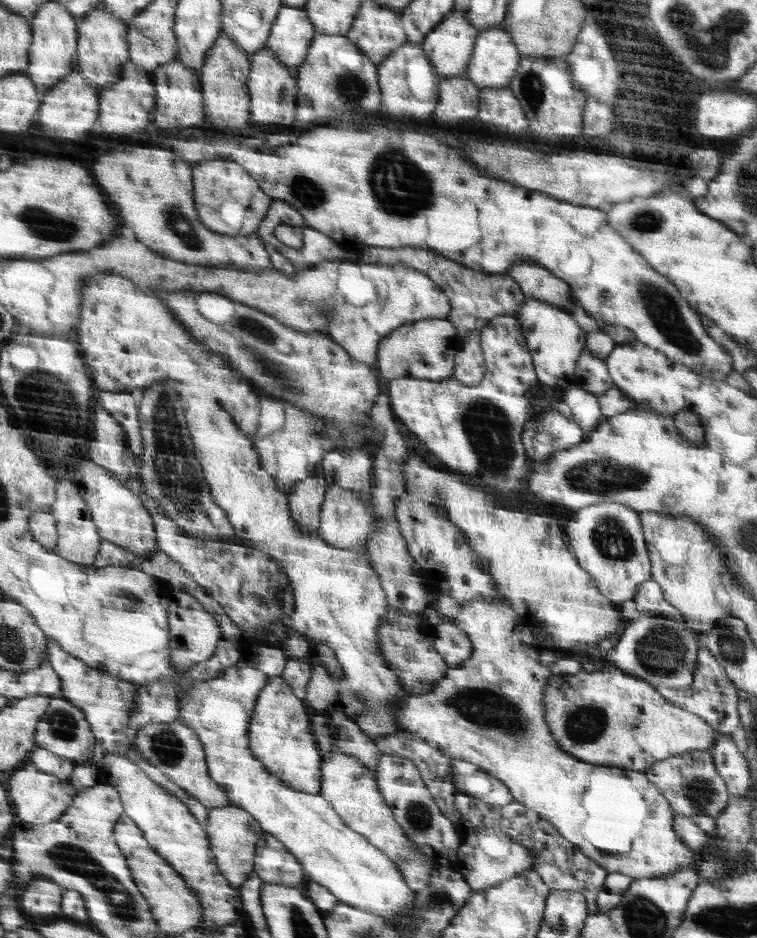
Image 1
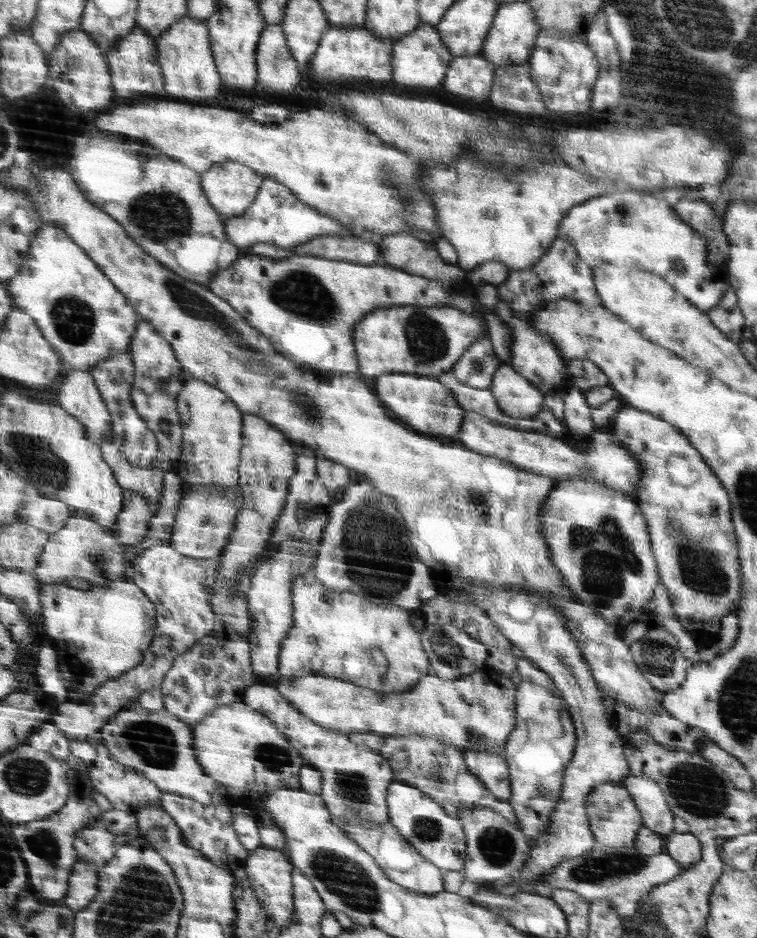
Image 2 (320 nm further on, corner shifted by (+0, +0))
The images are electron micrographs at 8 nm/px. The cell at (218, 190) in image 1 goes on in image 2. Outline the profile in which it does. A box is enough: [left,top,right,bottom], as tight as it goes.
[203,161,262,218]

